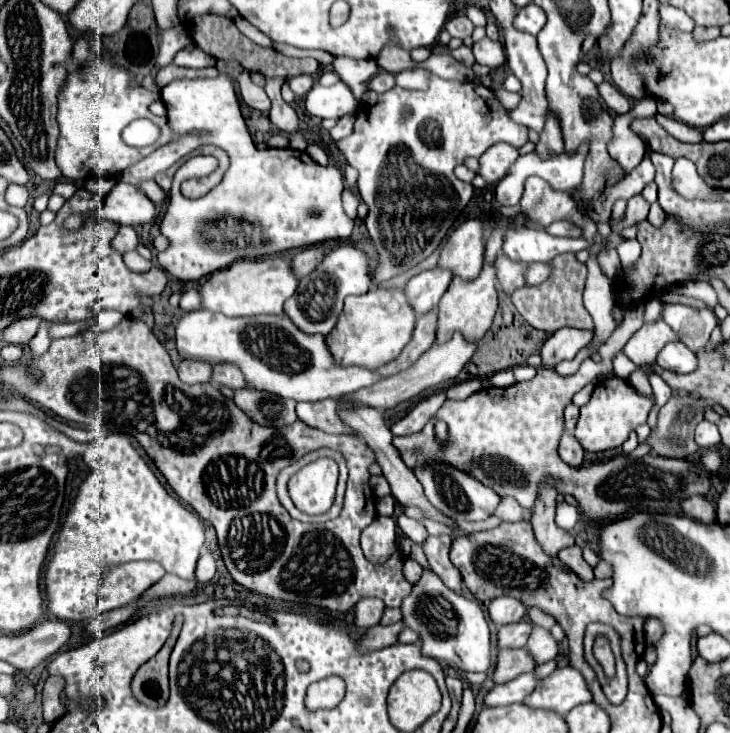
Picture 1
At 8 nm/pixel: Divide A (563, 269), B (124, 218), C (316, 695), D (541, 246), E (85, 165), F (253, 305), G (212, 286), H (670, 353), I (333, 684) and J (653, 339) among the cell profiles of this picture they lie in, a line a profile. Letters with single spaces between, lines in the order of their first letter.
A
B
C I
D
E
F G
H
J

